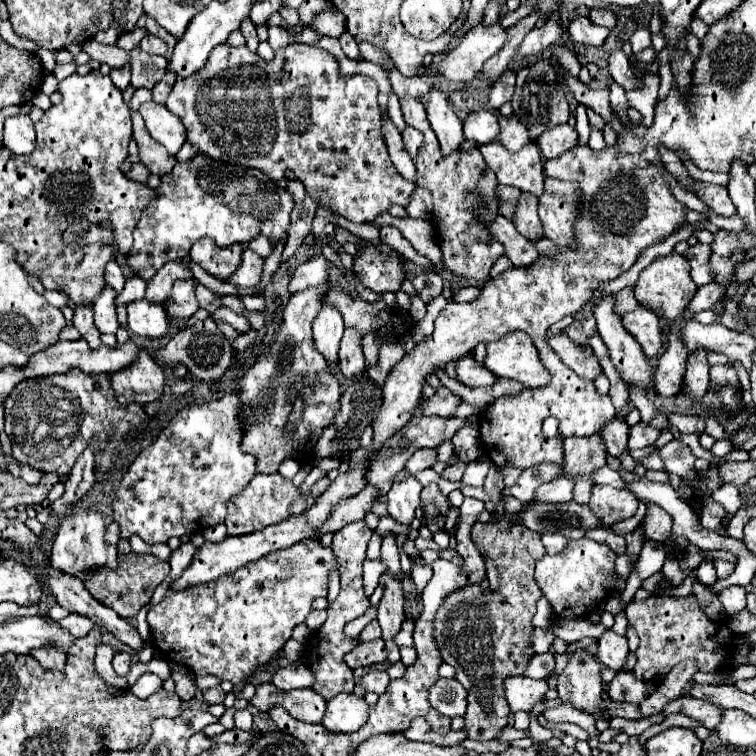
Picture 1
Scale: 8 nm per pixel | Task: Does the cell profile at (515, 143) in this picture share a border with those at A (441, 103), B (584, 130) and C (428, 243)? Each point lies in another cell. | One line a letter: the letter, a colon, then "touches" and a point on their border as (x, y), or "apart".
A: apart
B: apart
C: apart

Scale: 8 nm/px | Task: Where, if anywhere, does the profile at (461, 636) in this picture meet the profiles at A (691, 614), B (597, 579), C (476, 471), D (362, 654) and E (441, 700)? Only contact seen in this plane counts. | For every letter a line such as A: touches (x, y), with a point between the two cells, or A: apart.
A: apart
B: touches (534, 575)
C: apart
D: apart
E: touches (467, 694)

